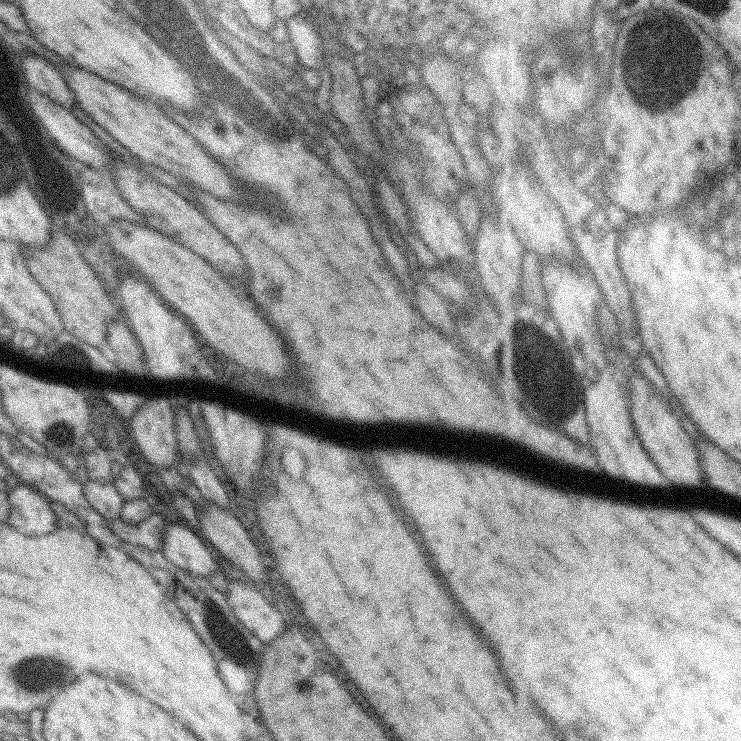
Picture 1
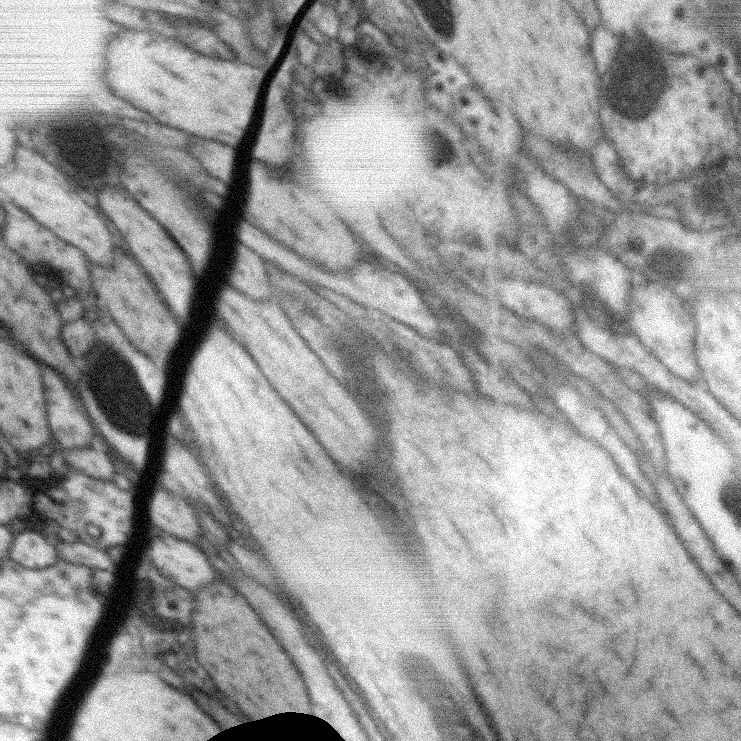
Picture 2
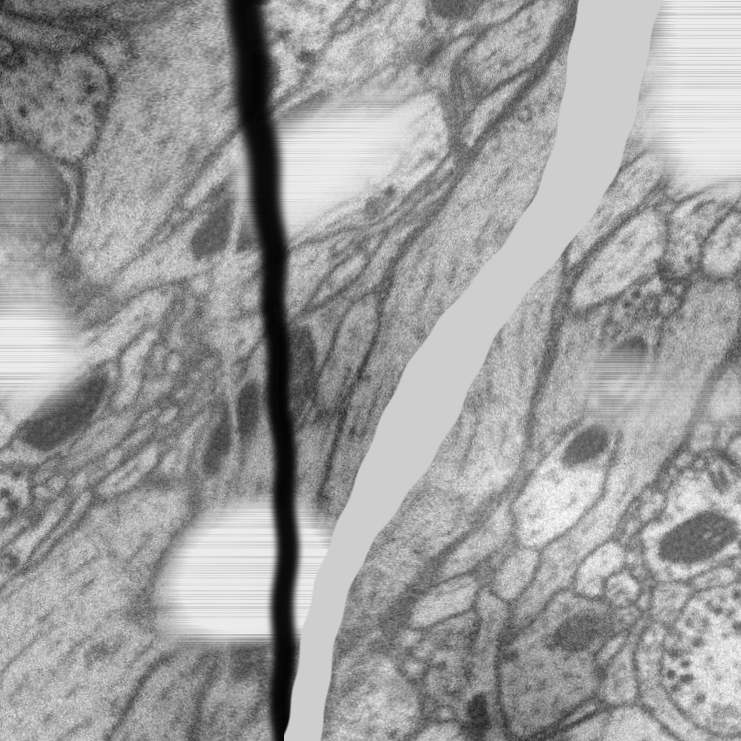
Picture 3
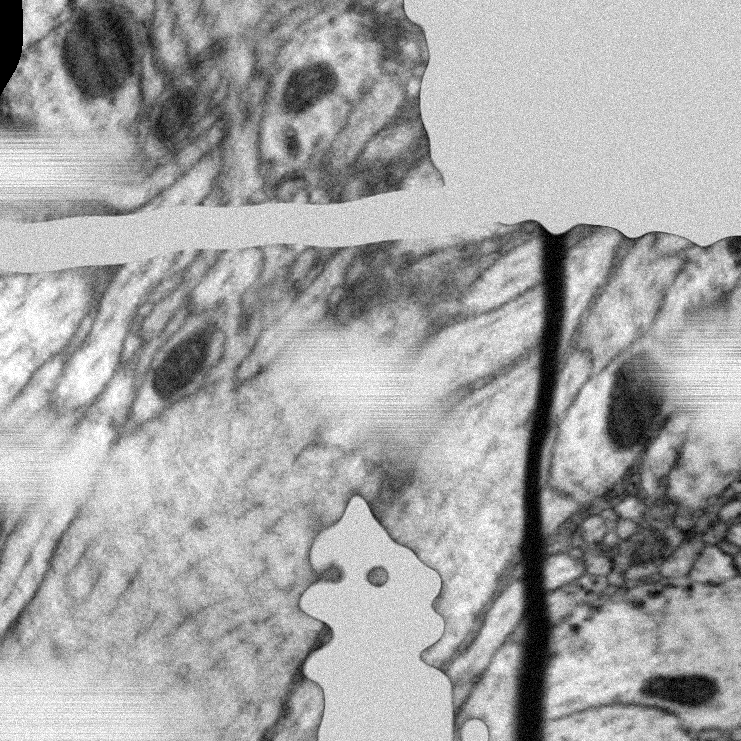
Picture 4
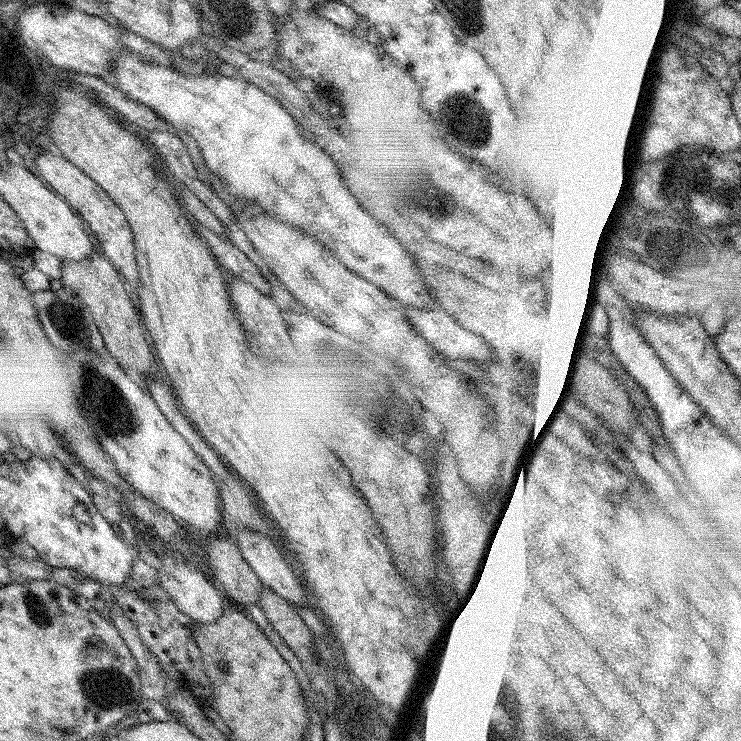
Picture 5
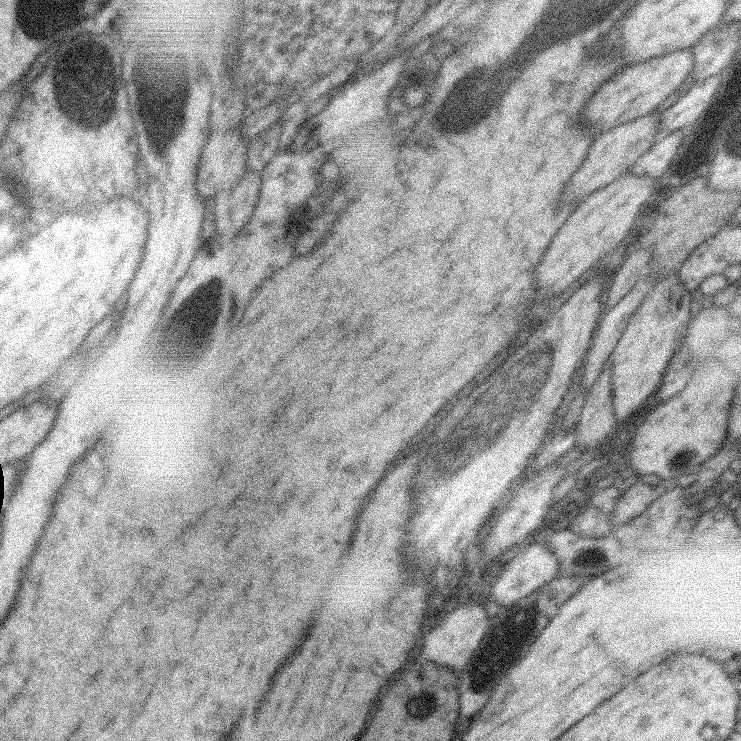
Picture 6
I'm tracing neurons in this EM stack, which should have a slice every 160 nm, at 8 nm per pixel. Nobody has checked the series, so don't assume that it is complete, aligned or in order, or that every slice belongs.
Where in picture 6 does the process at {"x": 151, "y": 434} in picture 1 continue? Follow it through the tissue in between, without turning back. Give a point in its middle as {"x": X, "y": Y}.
{"x": 598, "y": 420}

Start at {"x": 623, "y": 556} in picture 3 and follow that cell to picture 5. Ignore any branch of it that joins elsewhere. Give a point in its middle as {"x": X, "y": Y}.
{"x": 185, "y": 586}

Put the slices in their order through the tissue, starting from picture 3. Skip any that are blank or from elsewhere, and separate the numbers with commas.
3, 5, 2, 4, 1, 6

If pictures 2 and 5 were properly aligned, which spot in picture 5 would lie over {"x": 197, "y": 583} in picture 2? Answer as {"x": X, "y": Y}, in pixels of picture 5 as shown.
{"x": 229, "y": 631}

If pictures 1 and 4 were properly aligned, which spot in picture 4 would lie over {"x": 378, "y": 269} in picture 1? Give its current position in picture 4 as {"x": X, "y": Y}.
{"x": 359, "y": 251}

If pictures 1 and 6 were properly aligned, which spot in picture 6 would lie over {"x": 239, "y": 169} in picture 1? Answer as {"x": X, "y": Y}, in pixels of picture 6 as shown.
{"x": 505, "y": 153}

